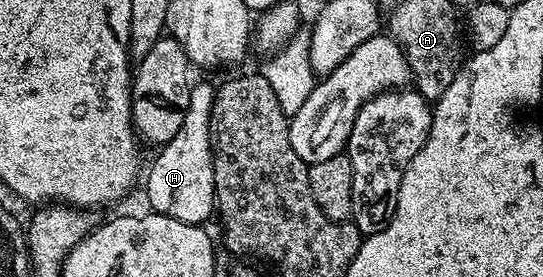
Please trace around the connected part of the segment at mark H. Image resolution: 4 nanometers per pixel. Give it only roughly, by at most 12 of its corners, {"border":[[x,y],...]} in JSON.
{"border":[[213,84],[190,91],[144,188],[153,212],[202,225],[215,212]]}

